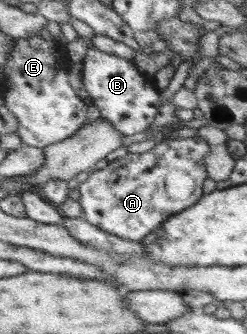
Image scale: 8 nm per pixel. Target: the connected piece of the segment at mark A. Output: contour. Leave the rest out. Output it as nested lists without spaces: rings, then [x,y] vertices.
[[[196,135],[167,139],[144,153],[126,155],[101,164],[86,181],[80,183],[79,203],[84,219],[107,234],[130,242],[141,242],[170,216],[196,204],[204,194],[206,155],[210,144]]]

